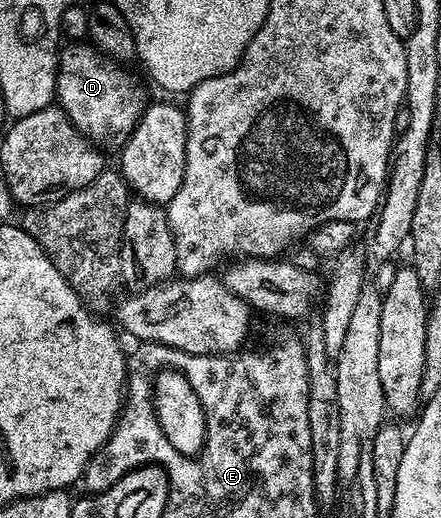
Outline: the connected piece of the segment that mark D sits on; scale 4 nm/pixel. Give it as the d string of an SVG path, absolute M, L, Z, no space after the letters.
M75 43L67 48L71 49L64 53L62 50L57 57L55 95L59 108L64 109L72 123L92 141L118 146L131 136L143 115L142 91L135 86L134 79L121 70L124 68L90 44Z

